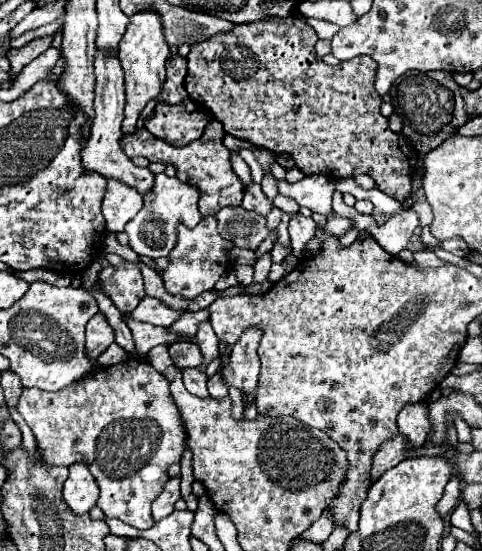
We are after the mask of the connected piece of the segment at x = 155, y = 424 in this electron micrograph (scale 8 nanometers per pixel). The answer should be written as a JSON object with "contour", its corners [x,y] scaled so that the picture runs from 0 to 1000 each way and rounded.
{"contour":[[[270,648],[270,652],[261,652],[261,655],[245,659],[245,662],[216,666],[216,670],[199,670],[191,681],[183,681],[183,684],[174,684],[174,688],[166,688],[166,691],[158,691],[158,695],[149,695],[149,699],[133,702],[129,710],[116,710],[116,713],[87,710],[87,706],[50,706],[46,717],[41,717],[41,728],[37,728],[37,739],[33,739],[33,742],[37,742],[37,750],[50,757],[50,764],[58,768],[58,775],[66,779],[66,786],[71,786],[71,793],[75,793],[75,804],[79,804],[79,815],[83,815],[83,822],[87,822],[87,829],[91,829],[91,837],[95,837],[100,844],[137,844],[137,848],[141,848],[141,844],[162,840],[162,837],[170,837],[170,840],[183,844],[187,858],[195,862],[199,877],[203,877],[203,884],[207,884],[203,920],[216,927],[220,938],[241,938],[241,942],[249,942],[249,946],[257,946],[257,949],[266,949],[266,953],[274,953],[274,956],[282,956],[282,960],[307,960],[307,956],[320,953],[320,946],[315,946],[315,927],[311,927],[315,909],[336,895],[340,877],[349,873],[349,855],[344,855],[349,844],[373,837],[378,819],[382,819],[382,808],[386,808],[386,789],[382,789],[382,779],[378,779],[373,746],[369,746],[365,731],[361,731],[357,721],[353,721],[349,691],[344,691],[340,681],[332,681],[311,659]]]}

